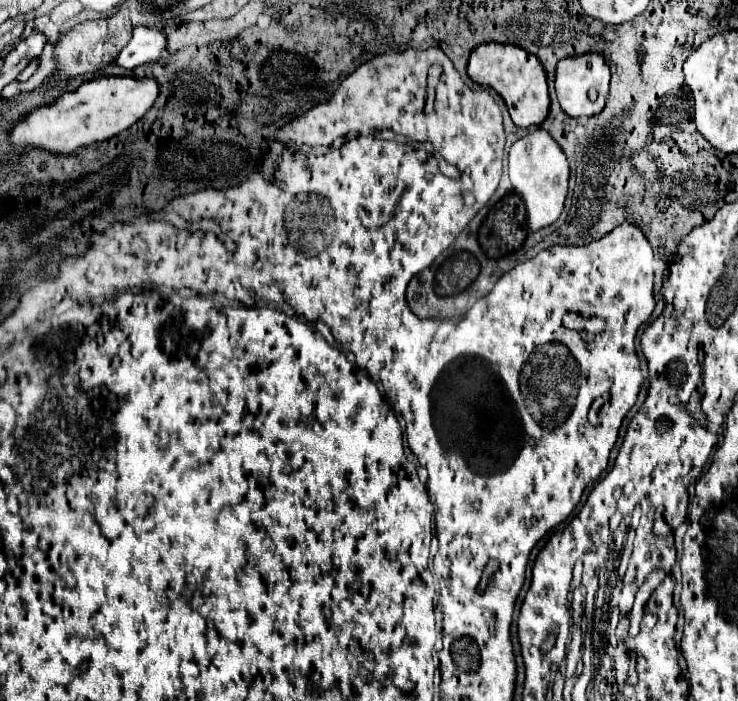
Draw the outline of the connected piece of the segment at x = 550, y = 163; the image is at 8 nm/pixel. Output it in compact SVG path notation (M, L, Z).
M535 130L527 134L525 138L519 138L511 146L509 178L511 178L513 188L517 190L517 194L521 194L525 202L531 232L537 232L553 224L561 216L565 196L567 196L567 184L569 184L569 164L561 146L545 130Z

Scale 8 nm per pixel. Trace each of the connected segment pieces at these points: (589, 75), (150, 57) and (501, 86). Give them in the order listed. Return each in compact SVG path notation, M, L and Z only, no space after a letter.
M583 54L569 56L559 60L557 76L555 76L555 92L563 112L571 118L579 116L595 116L603 110L605 98L609 92L609 66L601 54Z
M137 26L133 28L131 42L121 50L115 64L123 68L137 68L147 62L157 62L165 50L167 50L167 36L161 28Z
M481 44L477 46L467 64L467 76L487 88L493 88L507 104L513 122L519 128L539 126L549 112L549 90L541 62L513 44Z

